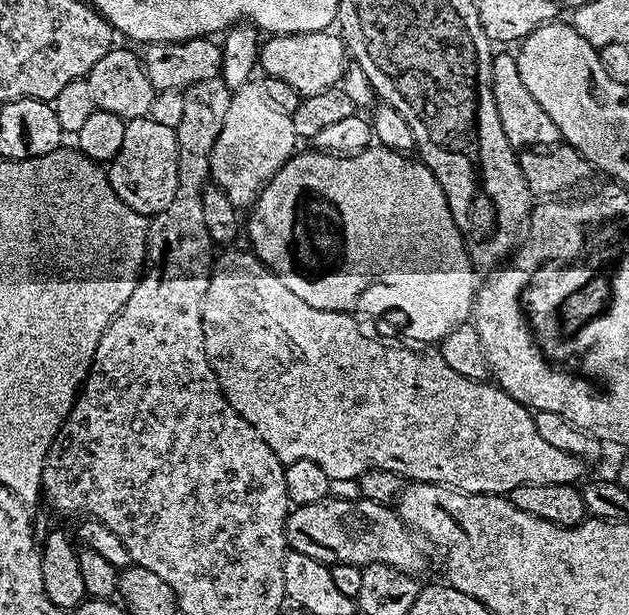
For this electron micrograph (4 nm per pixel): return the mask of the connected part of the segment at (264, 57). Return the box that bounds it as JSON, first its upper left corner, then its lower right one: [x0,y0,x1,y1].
[258,30,346,96]

